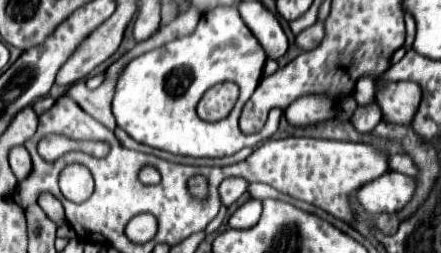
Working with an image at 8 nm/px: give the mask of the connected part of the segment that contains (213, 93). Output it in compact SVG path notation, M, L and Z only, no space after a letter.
M219 83L201 97L197 113L203 121L221 121L231 113L237 97L239 97L239 87L235 83Z

